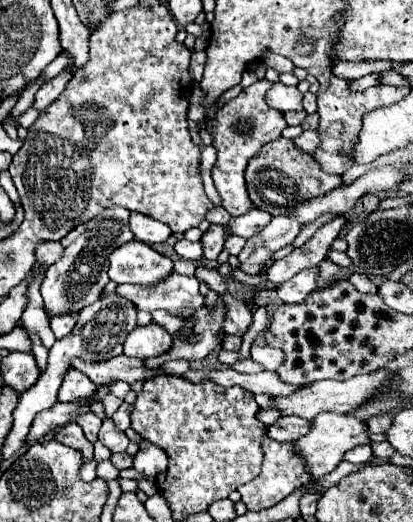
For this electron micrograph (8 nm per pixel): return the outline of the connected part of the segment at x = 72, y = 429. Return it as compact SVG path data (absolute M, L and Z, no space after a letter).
M67 423L65 427L59 427L51 433L53 439L57 439L59 443L63 445L69 445L69 447L75 447L75 449L81 449L85 461L91 461L93 459L93 443L89 443L81 431L81 427L77 423Z

